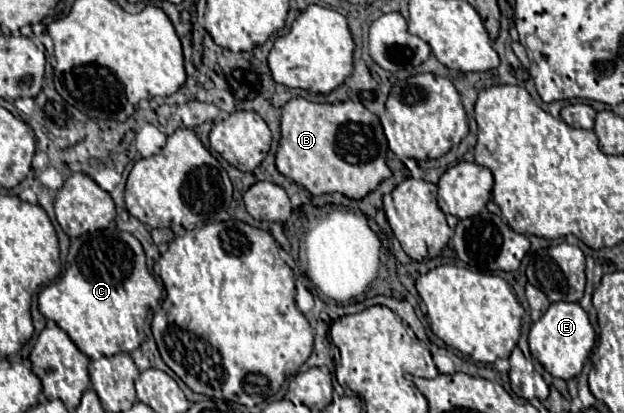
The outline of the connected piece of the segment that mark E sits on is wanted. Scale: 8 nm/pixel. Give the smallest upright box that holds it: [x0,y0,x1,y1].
[528,301,596,379]

